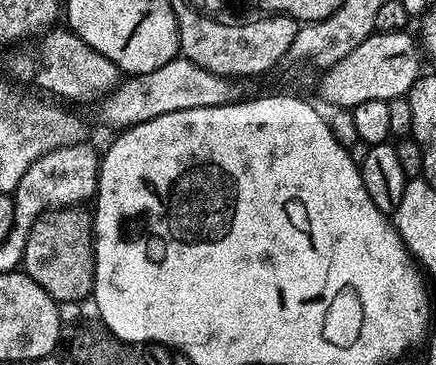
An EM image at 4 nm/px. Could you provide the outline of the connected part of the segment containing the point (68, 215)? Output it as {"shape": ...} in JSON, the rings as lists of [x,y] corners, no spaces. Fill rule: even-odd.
{"shape":[[[83,205],[61,206],[44,211],[41,218],[37,218],[28,237],[24,249],[23,273],[36,280],[53,300],[62,302],[81,302],[92,293],[92,285],[96,279],[96,252],[94,249],[94,218],[91,213],[84,211]]]}

